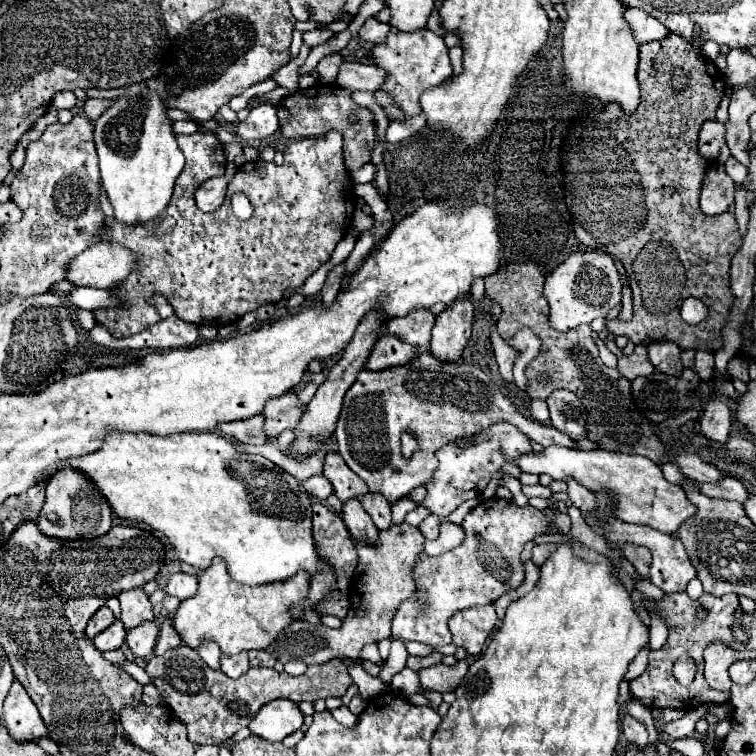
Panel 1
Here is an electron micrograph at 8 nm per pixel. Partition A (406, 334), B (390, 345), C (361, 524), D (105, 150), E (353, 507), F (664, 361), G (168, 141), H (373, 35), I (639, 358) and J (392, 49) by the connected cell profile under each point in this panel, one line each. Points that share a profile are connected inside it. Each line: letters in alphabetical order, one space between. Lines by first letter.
A
B
C E
D G
F
H
I
J

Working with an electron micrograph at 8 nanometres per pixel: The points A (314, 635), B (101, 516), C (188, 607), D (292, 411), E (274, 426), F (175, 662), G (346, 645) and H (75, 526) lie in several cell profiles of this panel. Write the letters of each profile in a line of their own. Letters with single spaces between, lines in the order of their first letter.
A G
B H
C
D E
F

